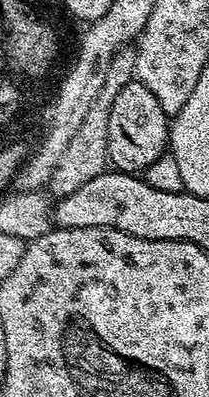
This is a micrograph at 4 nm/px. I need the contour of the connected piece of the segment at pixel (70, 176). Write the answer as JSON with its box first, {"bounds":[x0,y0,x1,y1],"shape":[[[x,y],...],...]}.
{"bounds":[47,46,136,198],"shape":[[[128,46],[121,49],[112,58],[111,64],[108,66],[106,79],[99,88],[99,93],[95,96],[94,103],[91,104],[90,111],[80,115],[73,133],[66,139],[63,156],[60,157],[59,164],[52,172],[47,187],[48,193],[58,198],[65,198],[71,192],[81,188],[88,181],[106,171],[109,161],[109,149],[107,148],[108,121],[110,119],[111,107],[114,100],[119,96],[121,88],[127,83],[134,81],[136,68],[136,49]]]}

